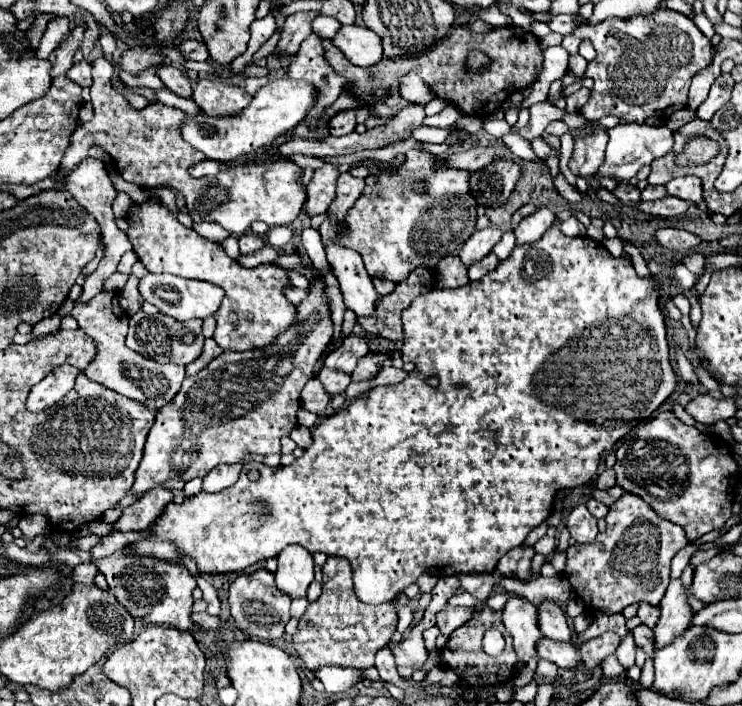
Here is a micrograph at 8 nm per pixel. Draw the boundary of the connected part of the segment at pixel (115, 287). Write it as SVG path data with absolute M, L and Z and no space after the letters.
M114 272L106 282L104 282L104 292L122 292L122 288L126 286L126 280L128 280L128 274L122 274L122 272Z

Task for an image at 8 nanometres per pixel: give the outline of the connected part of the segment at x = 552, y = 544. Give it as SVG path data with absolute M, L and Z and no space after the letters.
M544 536L544 538L540 538L540 540L534 544L534 550L540 552L540 554L544 554L544 556L548 556L550 552L556 550L556 540L550 538L550 536Z

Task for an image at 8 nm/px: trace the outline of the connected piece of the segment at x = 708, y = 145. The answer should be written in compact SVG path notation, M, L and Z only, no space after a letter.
M694 138L678 156L678 164L702 164L718 154L718 144L708 138Z

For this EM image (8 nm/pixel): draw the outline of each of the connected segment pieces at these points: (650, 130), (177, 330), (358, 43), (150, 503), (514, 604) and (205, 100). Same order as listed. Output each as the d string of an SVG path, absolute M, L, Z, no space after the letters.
M618 124L616 128L610 128L608 130L608 146L606 146L606 158L602 162L602 166L598 168L596 176L598 178L614 178L618 182L622 180L630 180L632 176L636 176L636 172L644 166L644 164L650 164L652 160L656 158L662 158L666 156L670 150L672 150L672 130L668 126L646 126L646 124Z
M136 312L130 316L130 330L126 336L126 344L130 350L138 352L140 356L148 356L156 362L172 362L172 364L188 366L202 354L204 348L202 320L178 322L166 314L148 316L146 312Z
M350 24L342 26L334 36L334 44L356 66L372 66L382 60L382 42L370 28Z
M158 486L142 494L138 502L122 510L120 520L114 524L114 532L142 532L146 530L164 510L166 504L172 502L172 492Z
M508 592L508 602L502 610L502 624L514 638L516 654L528 662L530 656L536 656L536 640L542 638L536 620L536 606L516 592Z
M200 78L192 86L192 100L210 116L230 116L240 112L252 96L244 88L224 84L218 78Z

